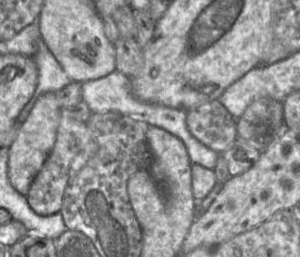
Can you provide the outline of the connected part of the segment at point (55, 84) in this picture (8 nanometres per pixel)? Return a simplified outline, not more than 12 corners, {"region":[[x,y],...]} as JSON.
{"region":[[41,37],[32,58],[38,83],[16,121],[27,119],[42,94],[60,91],[74,82]]}

